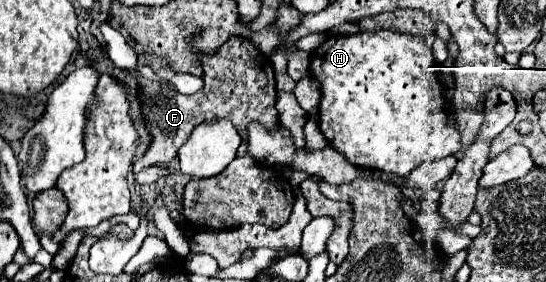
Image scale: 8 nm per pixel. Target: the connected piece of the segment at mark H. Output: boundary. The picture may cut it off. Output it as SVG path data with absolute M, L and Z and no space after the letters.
M374 30L374 32L358 32L358 34L336 34L336 36L328 36L312 54L310 54L310 74L314 74L314 78L318 80L320 84L320 130L322 134L326 136L328 144L342 152L350 164L354 166L362 166L362 168L374 168L374 170L384 170L384 172L394 172L394 174L400 174L400 176L408 176L414 168L418 168L420 164L424 162L430 162L430 160L438 160L442 156L450 156L450 154L456 154L460 148L462 148L462 142L460 142L460 132L458 132L458 126L450 122L448 118L448 100L444 94L432 94L432 92L440 92L438 88L444 88L442 84L438 84L438 76L436 76L436 70L434 68L436 62L432 58L432 52L430 52L430 42L422 36L414 36L414 34L402 34L402 32L388 32L388 30Z

